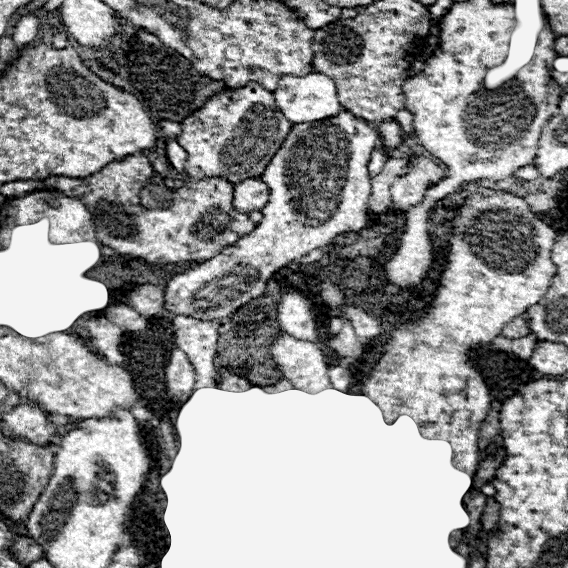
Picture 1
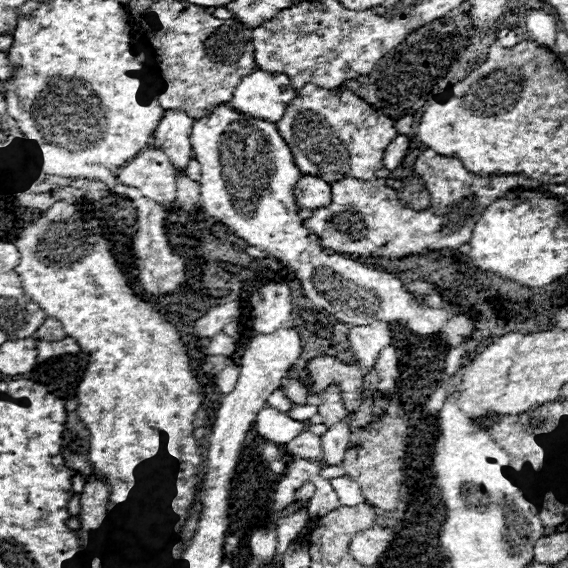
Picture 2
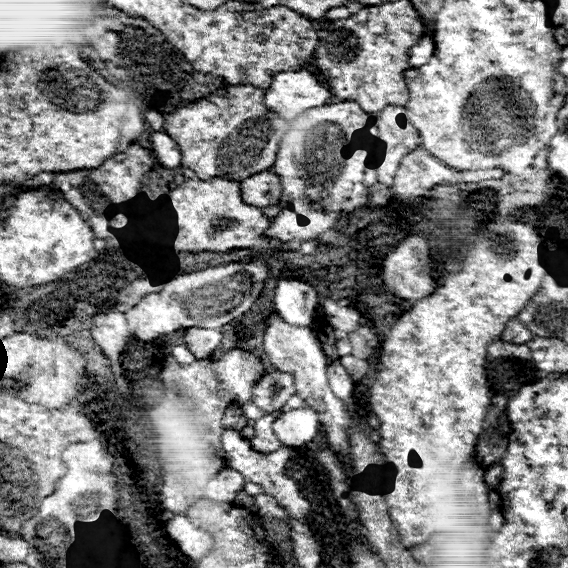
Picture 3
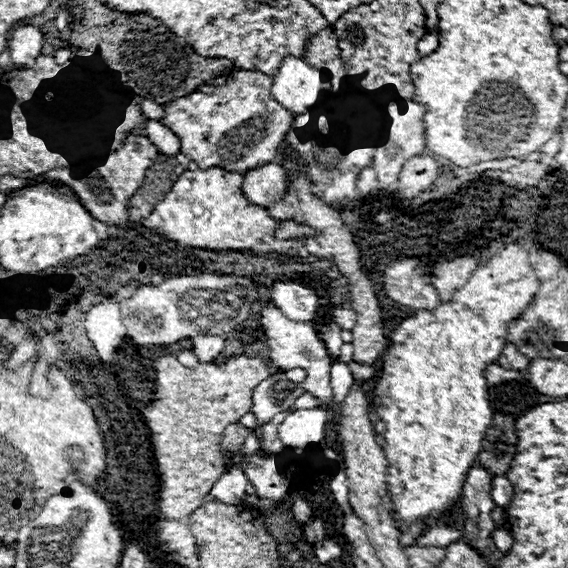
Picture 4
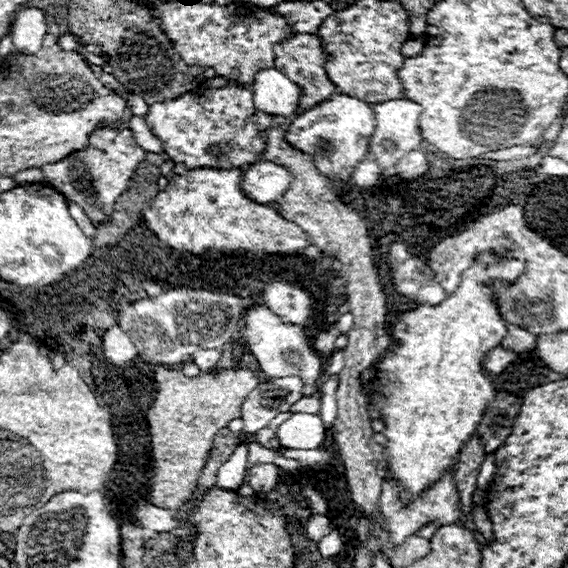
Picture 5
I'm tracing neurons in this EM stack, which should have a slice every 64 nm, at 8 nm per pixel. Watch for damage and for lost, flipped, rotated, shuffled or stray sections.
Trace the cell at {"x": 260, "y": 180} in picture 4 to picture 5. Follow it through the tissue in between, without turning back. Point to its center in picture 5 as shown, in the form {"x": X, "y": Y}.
{"x": 264, "y": 181}

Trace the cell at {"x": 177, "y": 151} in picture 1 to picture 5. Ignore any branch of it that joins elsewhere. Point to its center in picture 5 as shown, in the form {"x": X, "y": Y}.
{"x": 144, "y": 136}

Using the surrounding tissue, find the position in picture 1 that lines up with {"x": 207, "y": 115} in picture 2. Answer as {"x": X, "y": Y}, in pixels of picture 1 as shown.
{"x": 360, "y": 115}

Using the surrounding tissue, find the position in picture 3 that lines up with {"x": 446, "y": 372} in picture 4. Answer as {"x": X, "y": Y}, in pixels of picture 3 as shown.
{"x": 445, "y": 359}

